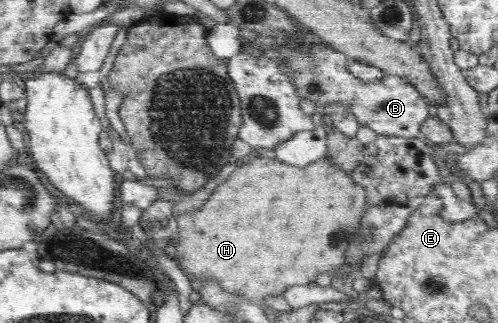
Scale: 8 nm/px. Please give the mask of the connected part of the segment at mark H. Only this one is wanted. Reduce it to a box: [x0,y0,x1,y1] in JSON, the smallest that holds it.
[171,156,368,300]

